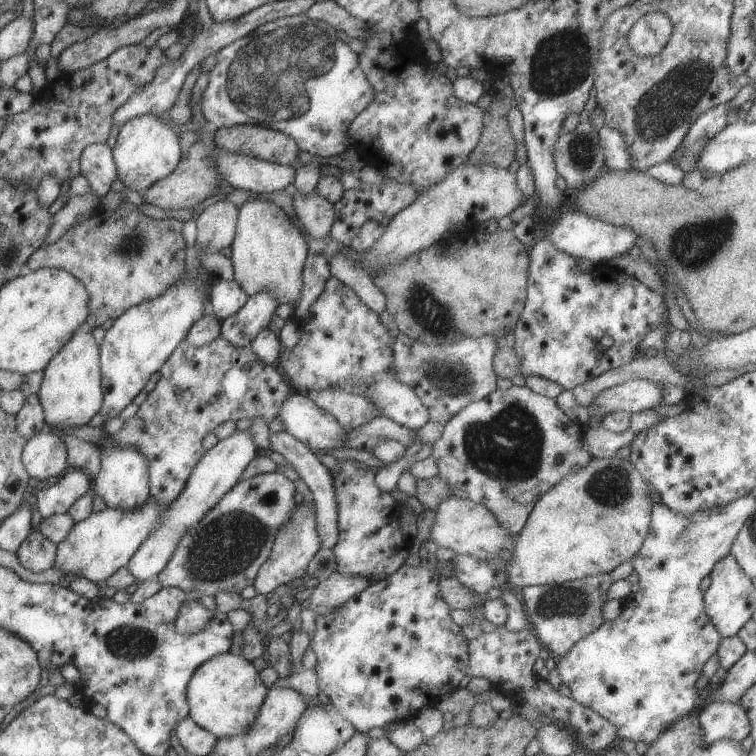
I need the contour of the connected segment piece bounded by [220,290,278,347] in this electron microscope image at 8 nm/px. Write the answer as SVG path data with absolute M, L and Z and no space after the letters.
M267 290L248 296L243 308L220 321L220 336L233 346L249 347L257 332L268 328L277 306Z

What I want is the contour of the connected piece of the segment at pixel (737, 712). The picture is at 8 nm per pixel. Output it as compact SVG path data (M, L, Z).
M711 702L697 713L703 740L707 744L721 739L741 742L750 734L747 714L738 702Z

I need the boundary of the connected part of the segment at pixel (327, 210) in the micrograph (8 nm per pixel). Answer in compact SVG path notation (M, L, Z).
M290 188L288 192L292 197L296 223L303 233L313 240L327 238L335 220L332 204L315 191L311 194L301 194Z

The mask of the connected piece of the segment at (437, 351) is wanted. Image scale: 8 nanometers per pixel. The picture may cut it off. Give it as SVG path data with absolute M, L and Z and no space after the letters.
M398 333L392 344L393 360L389 372L395 376L397 382L407 384L417 394L417 398L427 409L428 420L444 427L447 420L457 414L460 408L485 398L497 389L492 360L501 344L493 336L483 334L479 338L461 336L455 338L451 344L427 346L423 342L411 340L406 334Z

